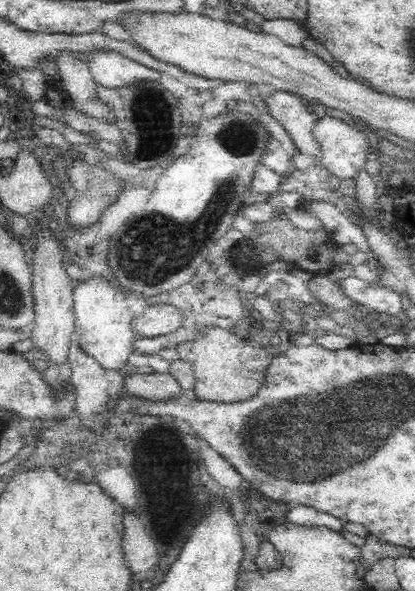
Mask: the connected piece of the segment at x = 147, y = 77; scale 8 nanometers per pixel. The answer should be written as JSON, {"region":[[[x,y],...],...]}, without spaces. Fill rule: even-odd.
{"region":[[[115,48],[82,51],[95,83],[107,87],[133,85],[135,81],[160,81],[159,71],[150,69]]]}

